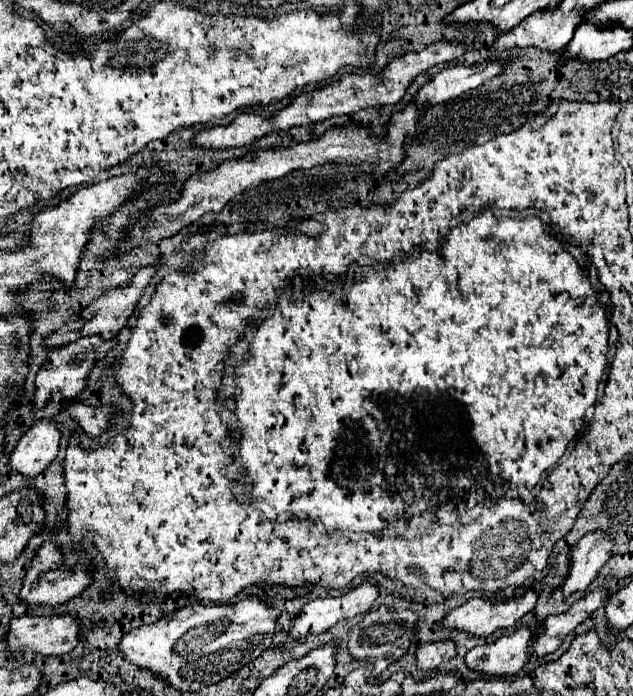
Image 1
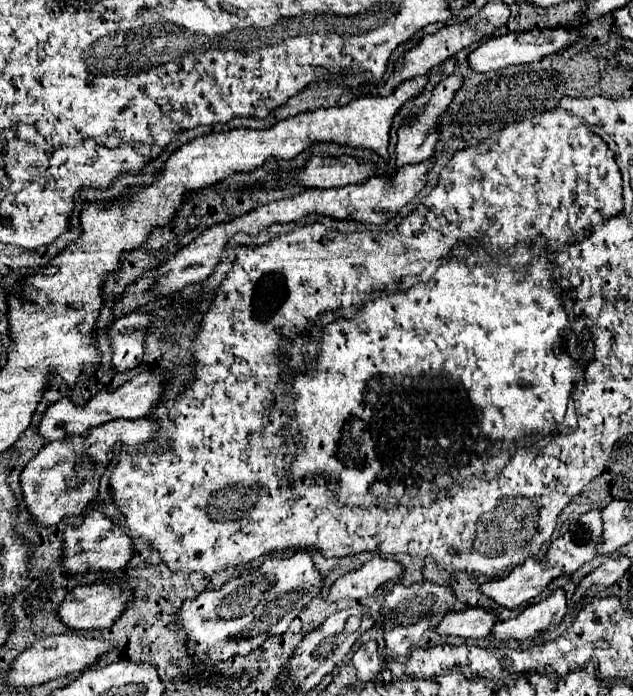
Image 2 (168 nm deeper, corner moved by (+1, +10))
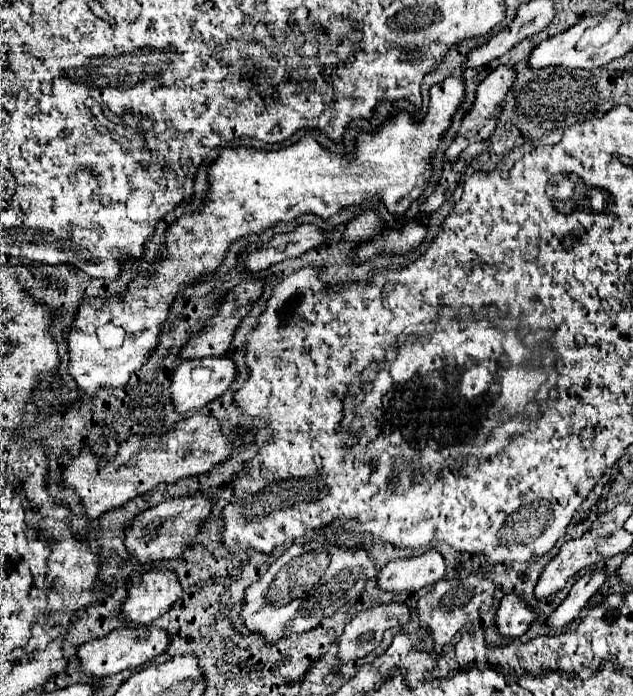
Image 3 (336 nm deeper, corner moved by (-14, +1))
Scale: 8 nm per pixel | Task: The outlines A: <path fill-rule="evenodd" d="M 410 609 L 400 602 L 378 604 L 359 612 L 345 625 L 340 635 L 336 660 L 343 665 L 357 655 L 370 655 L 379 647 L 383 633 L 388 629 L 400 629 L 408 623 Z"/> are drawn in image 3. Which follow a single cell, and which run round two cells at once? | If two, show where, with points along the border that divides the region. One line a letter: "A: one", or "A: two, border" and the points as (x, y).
A: one

